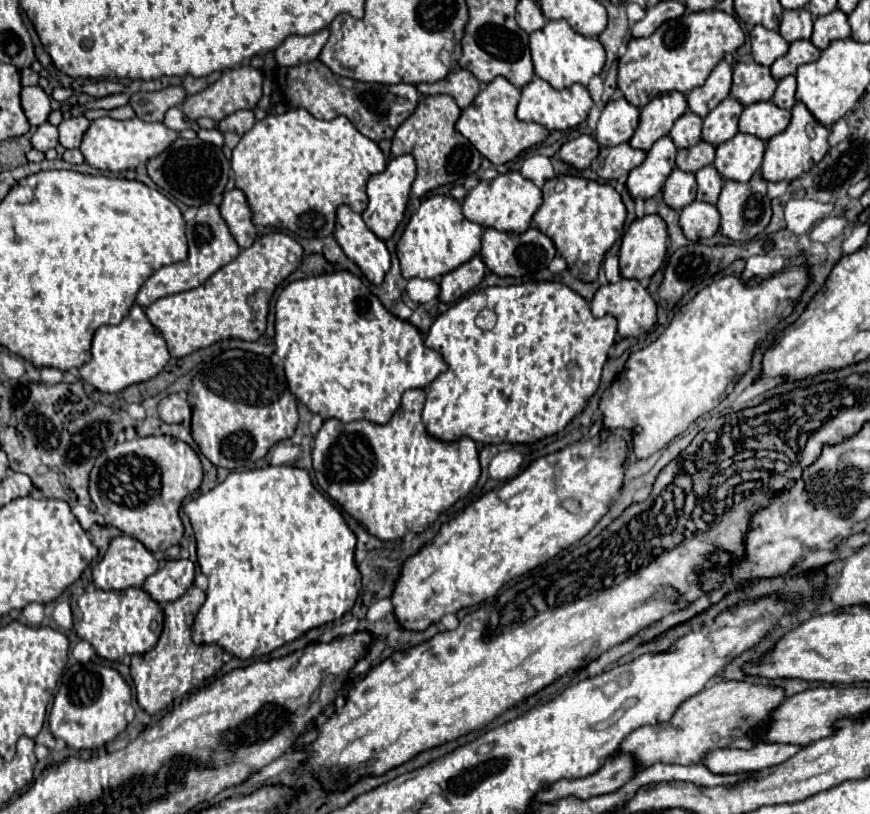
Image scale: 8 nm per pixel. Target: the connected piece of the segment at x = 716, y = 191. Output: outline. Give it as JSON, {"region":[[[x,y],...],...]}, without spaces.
{"region":[[[714,165],[702,167],[700,171],[696,171],[696,181],[698,181],[698,201],[708,201],[708,203],[716,203],[724,185],[722,175],[716,171]]]}

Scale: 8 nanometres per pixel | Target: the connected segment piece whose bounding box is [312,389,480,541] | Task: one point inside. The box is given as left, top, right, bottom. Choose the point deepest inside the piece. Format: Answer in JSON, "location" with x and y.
{"location":[394,478]}

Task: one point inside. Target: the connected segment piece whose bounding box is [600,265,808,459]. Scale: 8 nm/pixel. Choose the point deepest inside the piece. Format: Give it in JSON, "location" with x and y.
{"location":[708,345]}

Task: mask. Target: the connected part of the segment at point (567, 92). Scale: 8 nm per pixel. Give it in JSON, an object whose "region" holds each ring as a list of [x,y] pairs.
{"region":[[[534,77],[526,87],[522,87],[522,99],[518,103],[518,119],[520,121],[534,121],[540,123],[542,127],[546,127],[548,131],[566,131],[576,127],[578,123],[582,123],[588,117],[588,111],[592,107],[592,97],[588,93],[588,89],[580,83],[574,83],[572,87],[566,87],[562,91],[552,89],[544,79]]]}

